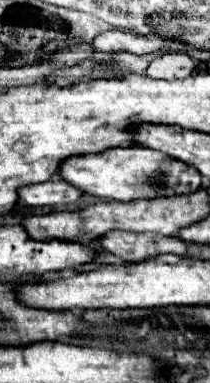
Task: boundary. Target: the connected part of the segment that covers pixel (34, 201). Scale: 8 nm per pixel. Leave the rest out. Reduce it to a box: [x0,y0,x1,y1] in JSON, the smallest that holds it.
[18,178,82,206]

